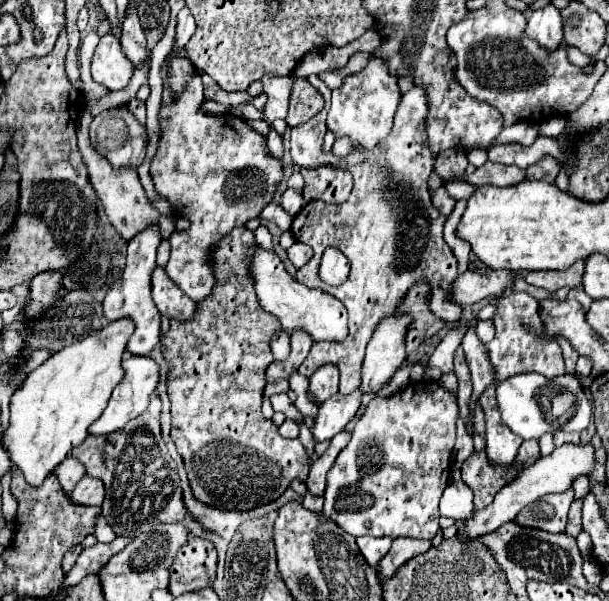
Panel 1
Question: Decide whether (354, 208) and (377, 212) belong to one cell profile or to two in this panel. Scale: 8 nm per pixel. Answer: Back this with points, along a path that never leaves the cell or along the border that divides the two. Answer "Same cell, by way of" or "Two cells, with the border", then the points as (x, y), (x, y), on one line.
Same cell, by way of (365, 206)

